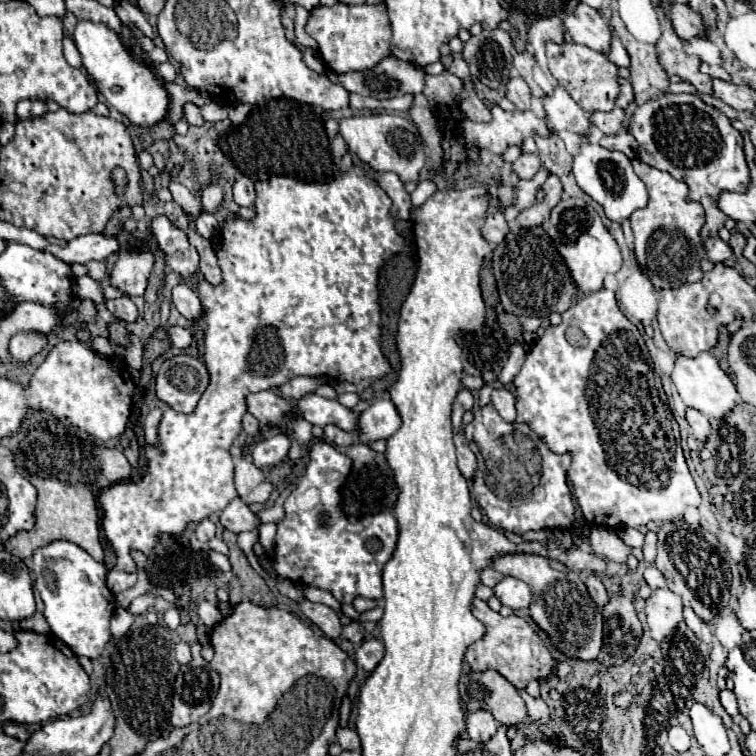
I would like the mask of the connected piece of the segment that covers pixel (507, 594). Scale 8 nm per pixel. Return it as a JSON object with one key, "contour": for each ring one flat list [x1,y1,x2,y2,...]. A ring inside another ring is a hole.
{"contour":[[504,577,496,587,494,595,500,599,502,605,508,605,512,609,524,609,530,605,530,589,524,581,516,577]]}

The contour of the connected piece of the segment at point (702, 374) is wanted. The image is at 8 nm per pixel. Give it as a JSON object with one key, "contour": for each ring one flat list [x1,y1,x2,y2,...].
{"contour":[[708,351,698,353,698,357,682,357,682,353,678,353,676,355,676,365,674,365,674,371,672,371,670,379,676,385,678,395,682,397,682,401,688,407,698,409,700,413,704,413,710,419,724,419,736,407,736,403,740,401,734,383,718,367,718,361]]}

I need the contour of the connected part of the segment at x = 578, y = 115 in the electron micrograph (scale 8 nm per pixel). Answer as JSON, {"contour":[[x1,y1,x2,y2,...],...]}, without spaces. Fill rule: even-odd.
{"contour":[[556,87,550,97,542,99,544,109,548,113,548,121,552,123,552,129,556,133,570,131,580,137,586,137,590,133,590,121,582,107,566,93,566,89]]}

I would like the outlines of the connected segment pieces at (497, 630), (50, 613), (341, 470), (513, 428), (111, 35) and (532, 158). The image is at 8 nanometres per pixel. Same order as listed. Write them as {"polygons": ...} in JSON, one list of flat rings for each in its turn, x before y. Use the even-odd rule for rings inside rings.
{"polygons":[[[474,599,472,613,474,617,478,617,478,621,484,623,486,633,482,639,474,641,470,649,466,649,466,661,470,669,474,671,494,669,500,675,504,675,516,689,524,689,528,681,544,679,552,671,552,655,546,647,546,641,544,637,540,637,536,627,528,625,526,619,516,617,516,615,502,617,500,613,492,611,482,599]],[[57,540,39,548,32,557,36,589,44,601,44,617,52,633,64,641,78,657,96,659,110,641,110,617,114,613,114,595,106,587,110,569,98,563,76,544]],[[316,441,310,447,310,463,302,475,302,485,294,489,284,501,286,517,278,523,274,547,268,551,268,561,272,565,274,575,282,579,290,579,296,585,314,585,332,593,342,605,350,605,356,597,366,599,382,599,382,567,392,557,396,539,398,539,398,523,390,511,374,513,370,517,362,517,358,521,350,521,342,513,342,485,350,475,350,459,330,447,326,441]],[[486,405,474,411,472,423,476,423,476,433,468,437,470,447,478,459,472,489,474,499,478,501,488,523,518,535,540,529,570,529,576,521,576,507,566,483,570,455,556,455,550,451,546,443,530,429,530,425,502,421,494,405]],[[78,21,72,33,78,51,82,53,82,63,86,71,98,81,100,93,104,95,106,103,116,107,122,115,140,127,152,127,166,117,168,111,168,93,162,83,152,75,150,65,136,61,136,57,122,45,114,31,106,25]],[[524,153,520,155,518,161,514,161,514,171,520,179,532,179,540,167,542,165,538,159,538,153]]]}

